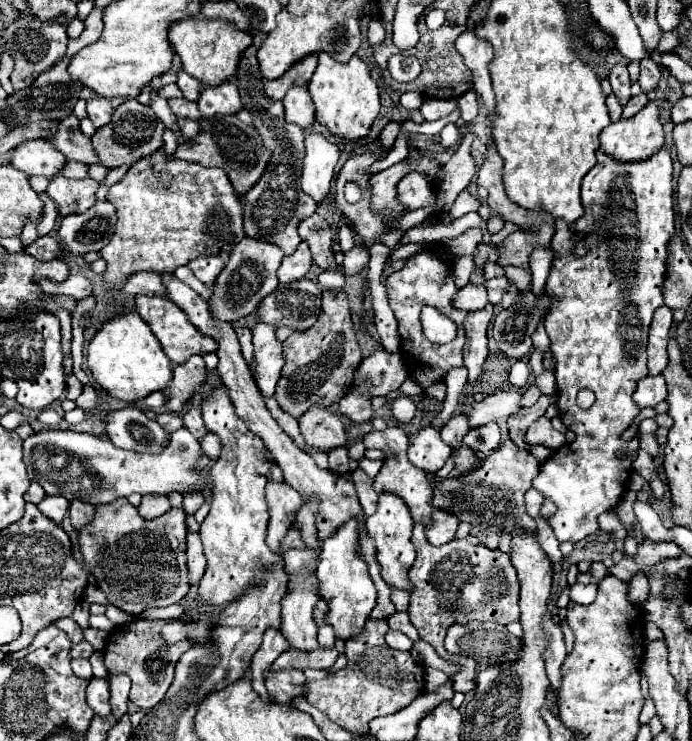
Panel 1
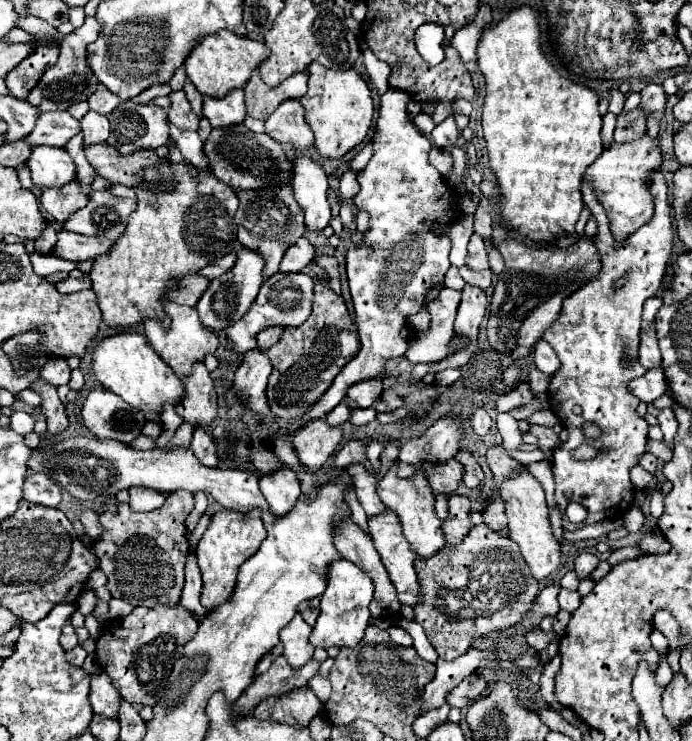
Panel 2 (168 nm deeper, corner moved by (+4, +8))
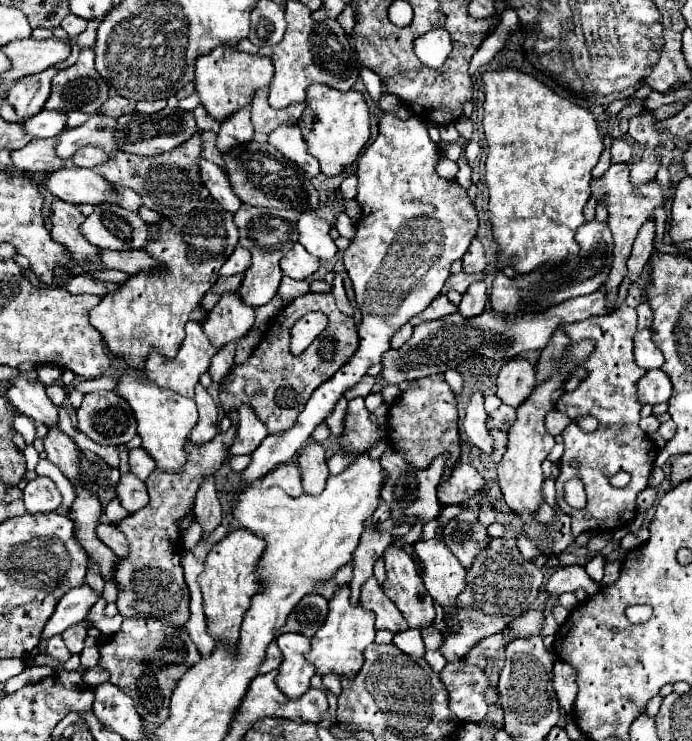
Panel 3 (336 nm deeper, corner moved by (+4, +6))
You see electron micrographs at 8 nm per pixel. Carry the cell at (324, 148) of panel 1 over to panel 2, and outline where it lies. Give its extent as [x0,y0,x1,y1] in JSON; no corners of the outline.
[292,155,332,229]

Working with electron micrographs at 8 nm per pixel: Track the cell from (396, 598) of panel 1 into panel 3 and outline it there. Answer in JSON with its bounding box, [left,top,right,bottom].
[422,625,442,651]

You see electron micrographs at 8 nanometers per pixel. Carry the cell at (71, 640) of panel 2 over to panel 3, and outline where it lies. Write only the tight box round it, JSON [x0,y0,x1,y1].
[44,635,70,663]

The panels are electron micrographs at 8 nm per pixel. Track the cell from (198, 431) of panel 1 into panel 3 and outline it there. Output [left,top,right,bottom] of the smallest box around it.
[194,477,222,539]

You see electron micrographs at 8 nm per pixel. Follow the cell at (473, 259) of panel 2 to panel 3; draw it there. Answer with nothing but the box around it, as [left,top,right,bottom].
[462,239,486,273]

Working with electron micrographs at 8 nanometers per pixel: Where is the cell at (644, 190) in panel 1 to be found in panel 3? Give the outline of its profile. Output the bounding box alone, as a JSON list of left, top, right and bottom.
[556,283,658,537]

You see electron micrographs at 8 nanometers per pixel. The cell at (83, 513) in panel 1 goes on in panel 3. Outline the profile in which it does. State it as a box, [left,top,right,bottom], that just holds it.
[96,525,128,557]

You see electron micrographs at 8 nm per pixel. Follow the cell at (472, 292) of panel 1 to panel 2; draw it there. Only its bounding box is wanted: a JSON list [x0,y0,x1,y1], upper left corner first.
[404,287,460,363]

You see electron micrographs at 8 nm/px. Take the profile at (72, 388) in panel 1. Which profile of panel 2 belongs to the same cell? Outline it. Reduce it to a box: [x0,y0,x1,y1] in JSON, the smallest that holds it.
[40,357,70,385]

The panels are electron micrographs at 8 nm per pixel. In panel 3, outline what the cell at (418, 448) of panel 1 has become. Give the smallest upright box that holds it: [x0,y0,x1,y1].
[438,463,486,505]

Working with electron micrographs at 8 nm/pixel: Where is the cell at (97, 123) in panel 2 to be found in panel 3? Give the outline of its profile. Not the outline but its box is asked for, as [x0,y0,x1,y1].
[72,147,108,169]

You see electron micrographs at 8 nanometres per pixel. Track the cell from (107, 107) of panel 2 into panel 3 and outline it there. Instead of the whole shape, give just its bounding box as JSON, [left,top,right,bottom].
[100,95,134,117]

